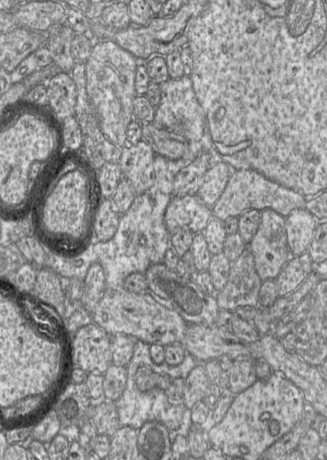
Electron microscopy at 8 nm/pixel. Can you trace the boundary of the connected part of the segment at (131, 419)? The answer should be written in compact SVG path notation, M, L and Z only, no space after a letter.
M136 340L133 356L126 366L127 381L125 389L121 396L114 401L121 427L129 426L137 431L142 427L144 423L149 421L156 421L164 425L171 433L178 433L186 436L189 428L193 424L189 419L188 409L184 406L184 404L172 403L167 397L165 390L160 388L153 388L145 392L139 390L136 386L135 375L138 368L144 365L148 366L153 372L157 374L166 375L172 379L185 379L197 364L199 364L199 362L188 353L186 354L184 360L176 366L168 365L165 362L156 364L150 355L150 344Z

